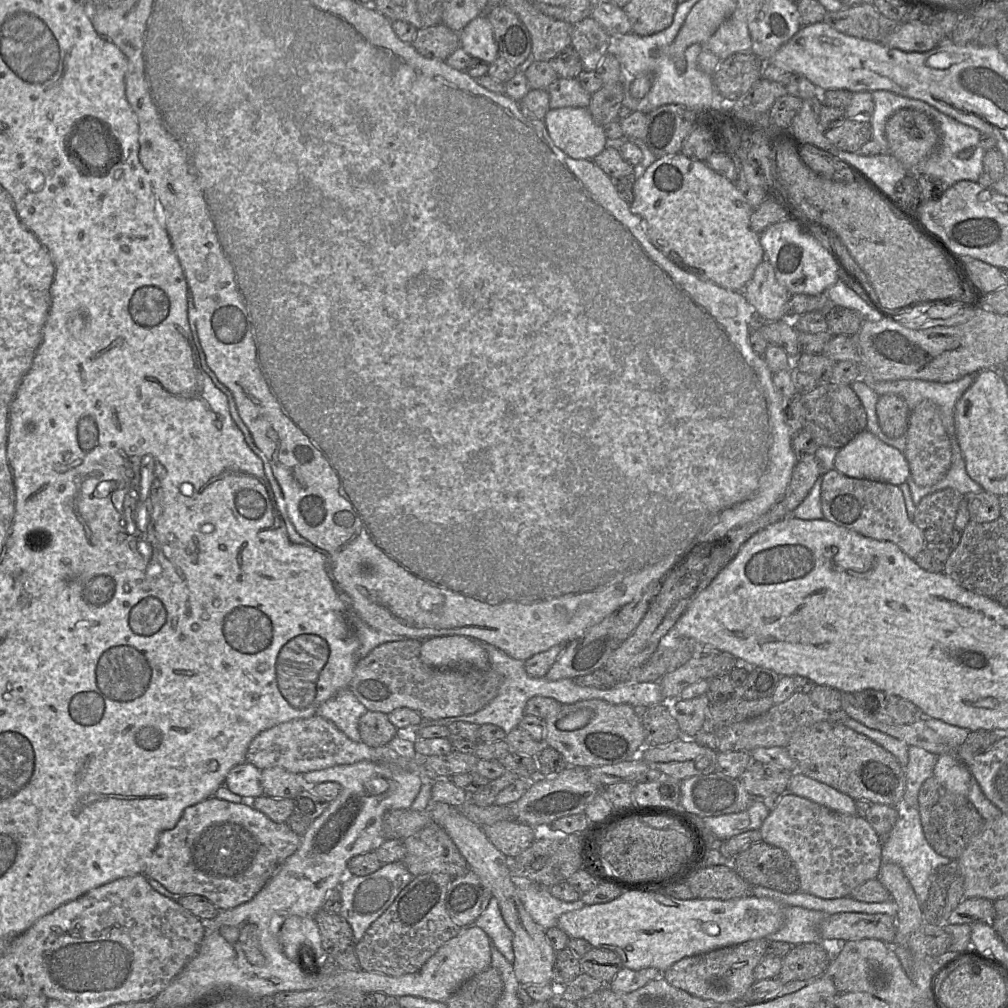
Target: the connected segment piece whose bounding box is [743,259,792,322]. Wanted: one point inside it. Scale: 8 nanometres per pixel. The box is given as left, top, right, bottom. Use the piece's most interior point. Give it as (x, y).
(764, 293)

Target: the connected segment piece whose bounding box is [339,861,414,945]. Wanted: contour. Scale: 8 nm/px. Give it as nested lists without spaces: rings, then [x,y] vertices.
[[[402,861],[383,864],[376,872],[367,876],[347,876],[339,887],[342,916],[351,926],[353,944],[359,942],[370,925],[377,920],[393,903],[399,893],[414,876]]]

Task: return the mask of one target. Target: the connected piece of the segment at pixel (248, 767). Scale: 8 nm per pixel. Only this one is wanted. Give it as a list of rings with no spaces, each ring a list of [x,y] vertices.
[[[250,763],[235,766],[228,773],[224,785],[246,801],[264,795],[261,771]]]

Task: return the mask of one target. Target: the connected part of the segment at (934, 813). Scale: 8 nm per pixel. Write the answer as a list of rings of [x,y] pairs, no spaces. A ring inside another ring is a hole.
[[[934,777],[928,778],[919,790],[918,812],[929,845],[936,853],[951,860],[958,860],[968,844],[981,831],[985,822],[966,796],[951,793]]]

